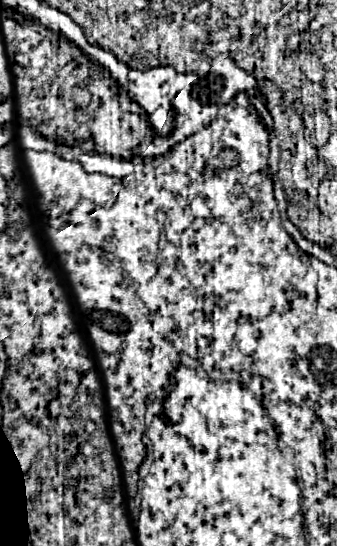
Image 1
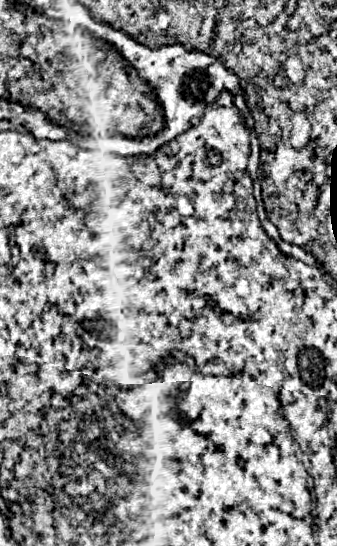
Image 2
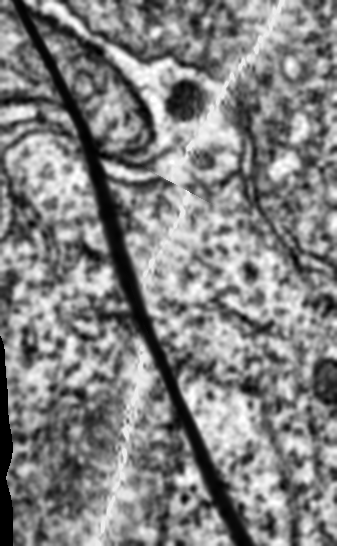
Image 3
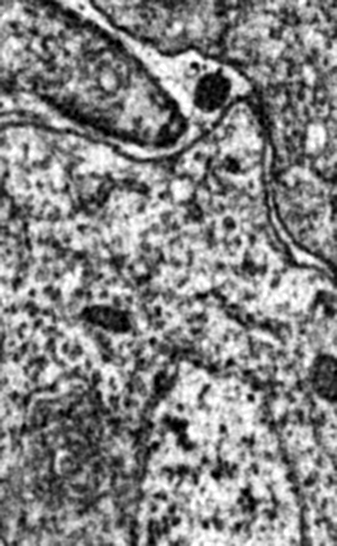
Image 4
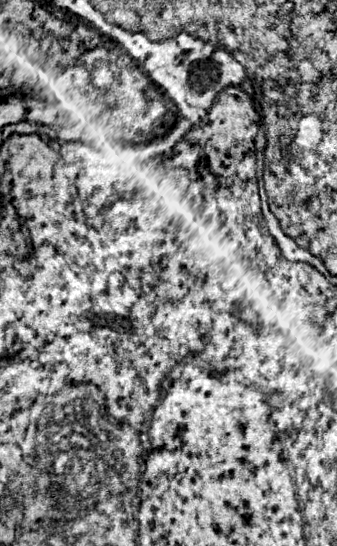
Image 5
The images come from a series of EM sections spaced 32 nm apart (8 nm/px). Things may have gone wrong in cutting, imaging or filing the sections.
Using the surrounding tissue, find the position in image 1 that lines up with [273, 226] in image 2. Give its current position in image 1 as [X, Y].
[293, 224]

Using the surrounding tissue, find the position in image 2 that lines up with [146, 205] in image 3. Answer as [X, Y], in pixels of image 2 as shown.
[145, 175]

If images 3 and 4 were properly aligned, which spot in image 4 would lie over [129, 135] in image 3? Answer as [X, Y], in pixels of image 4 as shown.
[157, 127]

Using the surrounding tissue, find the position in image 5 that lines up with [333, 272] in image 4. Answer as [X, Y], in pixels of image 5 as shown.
[326, 268]

